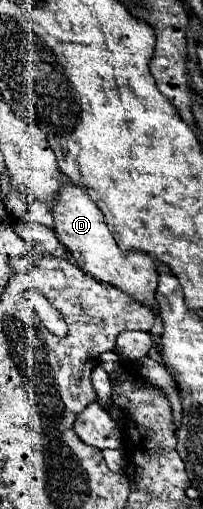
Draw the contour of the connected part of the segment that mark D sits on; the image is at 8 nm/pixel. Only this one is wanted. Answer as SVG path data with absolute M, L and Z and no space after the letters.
M64 182L62 192L56 196L50 212L54 216L54 228L56 228L58 240L68 248L68 252L76 260L76 266L80 266L82 272L90 274L92 278L96 278L100 282L120 288L122 292L126 292L130 298L134 298L142 306L148 306L150 310L158 312L158 302L156 302L158 262L144 252L126 252L124 254L118 248L106 222L102 220L98 206L90 200L88 194L84 194L82 188L78 188L76 184Z

